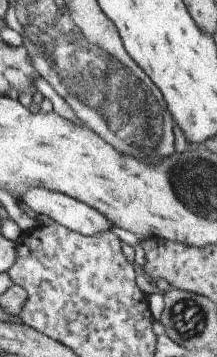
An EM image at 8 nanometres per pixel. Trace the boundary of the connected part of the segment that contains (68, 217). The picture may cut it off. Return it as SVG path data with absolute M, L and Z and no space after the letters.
M43 187L29 189L17 201L24 202L37 214L45 214L57 224L80 235L90 237L110 231L112 225L98 210L67 195Z

